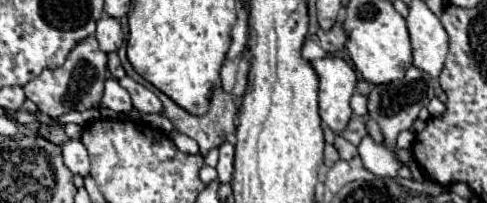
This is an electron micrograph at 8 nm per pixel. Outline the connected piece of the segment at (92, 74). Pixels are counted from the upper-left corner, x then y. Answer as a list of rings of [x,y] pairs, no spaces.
[[[89,36],[69,52],[61,68],[45,70],[41,76],[31,80],[23,90],[25,90],[25,96],[33,100],[43,114],[59,118],[71,110],[83,112],[89,108],[99,108],[105,80],[107,80],[107,54],[99,50],[97,38]]]

